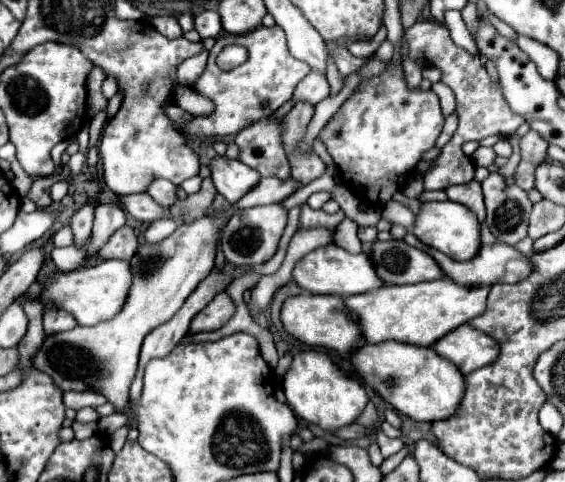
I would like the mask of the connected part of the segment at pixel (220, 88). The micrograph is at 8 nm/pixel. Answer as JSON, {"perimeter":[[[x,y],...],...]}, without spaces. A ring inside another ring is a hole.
{"perimeter":[[[259,26],[247,34],[237,34],[237,36],[223,34],[217,38],[213,50],[209,52],[205,72],[193,84],[193,90],[197,94],[209,98],[215,104],[215,110],[209,116],[193,116],[183,124],[175,122],[175,128],[181,132],[185,140],[215,140],[215,138],[235,136],[245,126],[281,108],[293,96],[297,82],[303,80],[309,70],[311,68],[305,62],[295,60],[289,54],[285,32],[281,30],[281,26],[271,26],[271,28]],[[229,44],[245,46],[249,50],[249,58],[241,66],[233,68],[231,72],[225,72],[215,64],[215,58],[223,50],[223,46]]]}

